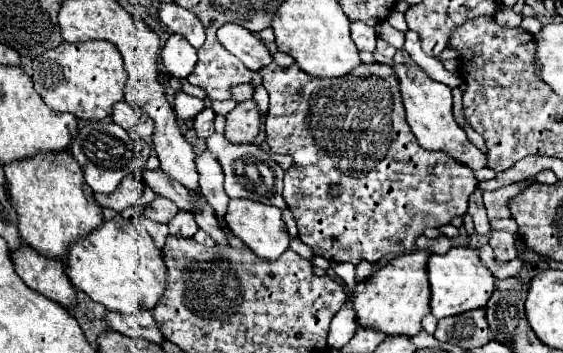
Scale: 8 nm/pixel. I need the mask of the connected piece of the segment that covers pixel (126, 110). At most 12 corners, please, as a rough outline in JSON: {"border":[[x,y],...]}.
{"border":[[120,101],[112,111],[112,121],[128,131],[138,123],[130,105]]}

